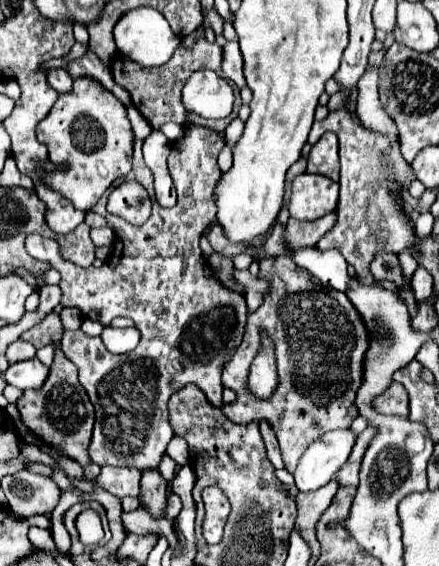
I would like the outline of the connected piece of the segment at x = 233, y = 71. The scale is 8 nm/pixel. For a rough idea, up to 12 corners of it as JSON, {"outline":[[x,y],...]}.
{"outline":[[237,41],[223,47],[223,73],[245,87],[243,59]]}

